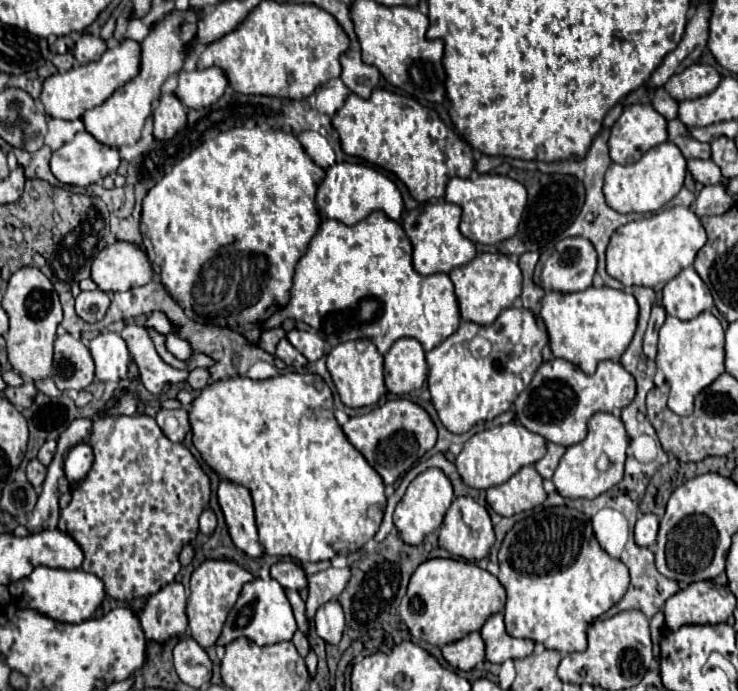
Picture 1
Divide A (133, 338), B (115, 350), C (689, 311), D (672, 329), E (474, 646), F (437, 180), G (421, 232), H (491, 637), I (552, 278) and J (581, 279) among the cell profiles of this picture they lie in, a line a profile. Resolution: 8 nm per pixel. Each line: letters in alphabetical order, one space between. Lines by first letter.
A
B
C
D
E
F
G
H
I J

